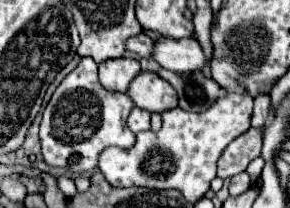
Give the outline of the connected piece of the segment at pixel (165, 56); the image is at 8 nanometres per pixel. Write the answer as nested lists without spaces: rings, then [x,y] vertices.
[[[163,37],[155,43],[153,59],[169,71],[175,73],[195,73],[203,71],[207,65],[207,59],[201,51],[201,45],[197,43],[195,37],[185,37],[185,39],[169,39]]]

